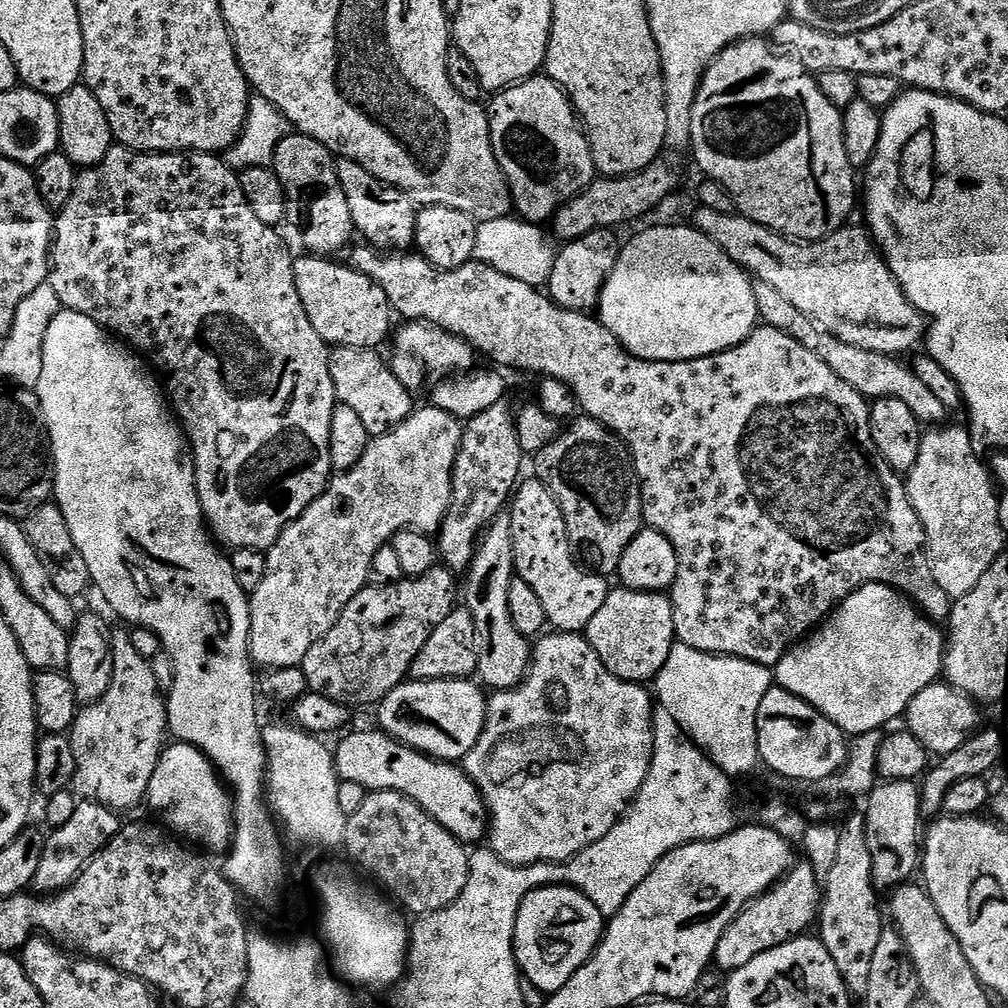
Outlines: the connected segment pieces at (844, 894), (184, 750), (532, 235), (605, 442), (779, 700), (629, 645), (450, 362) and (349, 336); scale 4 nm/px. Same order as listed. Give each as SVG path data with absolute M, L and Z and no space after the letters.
M863 815L850 817L838 829L838 858L831 867L829 877L822 883L818 938L826 950L830 950L830 958L834 958L834 966L838 966L838 974L842 974L848 991L853 997L863 998L866 986L870 986L870 966L874 962L874 950L878 947L878 938L882 938L886 920L880 917L882 904L876 901L878 889L872 880L870 842Z
M172 742L165 747L154 770L154 778L150 778L146 804L161 816L159 819L177 837L193 845L201 844L196 846L201 849L209 848L204 849L209 853L227 853L231 849L234 835L234 801L220 773L208 761L206 754L194 745Z
M512 214L500 219L481 220L476 225L472 259L477 264L494 266L494 270L506 274L506 278L518 278L518 282L526 282L535 288L547 285L557 249L552 248L549 233L540 228L543 227L539 223Z
M576 418L567 425L566 430L561 431L554 442L550 442L550 446L535 453L534 460L535 479L541 480L555 494L556 501L560 504L573 553L579 557L585 569L605 578L611 577L611 572L613 575L620 567L626 546L630 546L640 529L645 527L640 481L636 478L636 466L632 463L628 445L605 424L587 418Z
M773 686L762 698L762 706L758 706L756 737L763 767L768 767L769 773L798 779L830 778L847 762L849 741L842 729L814 706L779 686Z
M623 586L609 591L602 610L594 614L586 630L586 639L594 646L594 654L602 658L606 670L631 684L647 685L666 666L672 645L677 643L674 610L671 599L664 594L636 592Z
M408 322L400 333L395 333L392 344L390 363L398 382L402 382L409 390L417 390L427 382L428 376L448 378L453 374L468 374L477 367L477 353L465 340L458 338L432 324L423 322Z
M297 255L292 265L294 286L298 286L298 298L302 298L302 310L306 310L310 326L318 330L324 343L329 346L379 349L379 344L384 339L387 341L393 331L394 313L386 298L386 290L351 266L343 268L340 264L332 264L336 262L331 259L307 255Z

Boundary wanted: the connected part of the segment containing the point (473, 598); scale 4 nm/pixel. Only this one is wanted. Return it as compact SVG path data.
M501 514L495 520L492 525L484 531L484 535L481 536L479 544L476 545L476 553L472 559L472 564L468 567L466 573L466 579L468 579L468 585L463 585L462 588L462 600L468 609L468 613L474 618L474 626L476 627L479 639L482 643L479 645L480 649L480 661L476 667L478 673L478 680L485 689L495 690L497 692L511 692L513 688L516 688L521 682L528 677L528 669L532 667L532 649L533 645L530 643L529 637L518 634L518 629L514 627L514 622L510 622L510 582L516 576L516 559L514 558L514 538L512 537L512 518L511 515Z

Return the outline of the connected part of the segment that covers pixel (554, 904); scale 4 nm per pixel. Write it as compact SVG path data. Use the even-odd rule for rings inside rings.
M553 884L529 890L518 910L512 947L521 977L543 994L562 990L576 971L592 959L604 938L605 927L605 916L578 888Z

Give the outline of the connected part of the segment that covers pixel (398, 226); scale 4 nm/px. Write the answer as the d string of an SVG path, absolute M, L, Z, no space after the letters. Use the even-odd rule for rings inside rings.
M343 158L336 161L336 173L342 190L346 190L346 202L350 202L352 221L356 224L356 231L362 237L365 236L367 243L377 250L408 250L413 247L416 238L416 213L417 205L408 193L393 184L385 184L374 174L367 172L357 160Z

